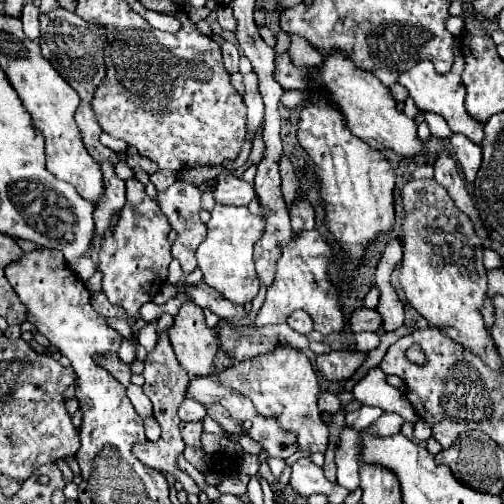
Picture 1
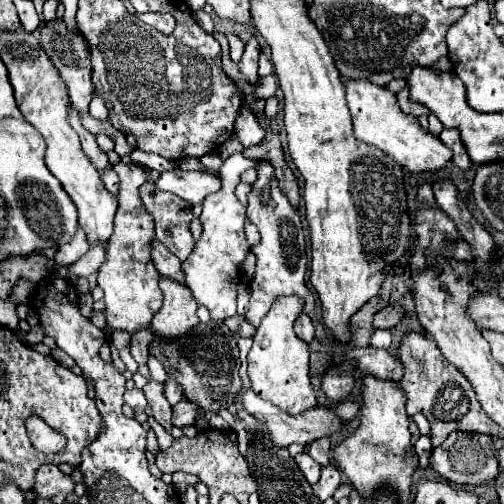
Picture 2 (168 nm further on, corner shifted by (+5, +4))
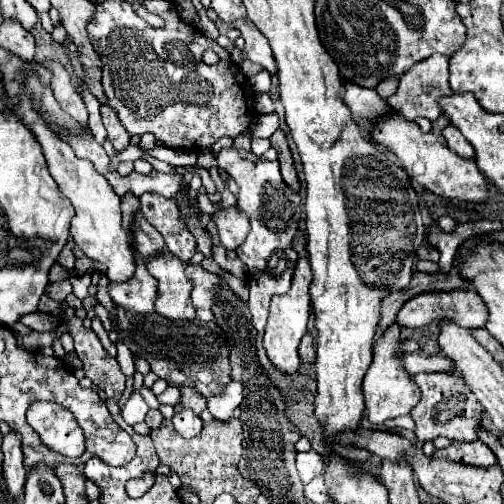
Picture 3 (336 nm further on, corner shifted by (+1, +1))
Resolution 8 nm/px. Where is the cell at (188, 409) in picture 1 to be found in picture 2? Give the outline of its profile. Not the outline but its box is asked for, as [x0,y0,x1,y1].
[164,380,184,406]

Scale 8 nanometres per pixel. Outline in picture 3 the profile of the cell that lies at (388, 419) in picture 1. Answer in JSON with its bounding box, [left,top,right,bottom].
[362,323,420,425]

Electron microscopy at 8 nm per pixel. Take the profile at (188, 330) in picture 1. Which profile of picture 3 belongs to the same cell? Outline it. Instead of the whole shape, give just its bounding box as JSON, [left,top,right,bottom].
[148,253,196,321]

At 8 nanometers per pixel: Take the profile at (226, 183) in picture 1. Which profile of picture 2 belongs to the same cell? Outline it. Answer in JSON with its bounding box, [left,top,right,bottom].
[154,168,220,204]

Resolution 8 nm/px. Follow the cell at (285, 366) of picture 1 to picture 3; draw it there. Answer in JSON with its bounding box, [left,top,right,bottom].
[264,233,312,375]

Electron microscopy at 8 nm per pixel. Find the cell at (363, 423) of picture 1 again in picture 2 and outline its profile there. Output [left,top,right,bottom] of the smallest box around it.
[312,464,342,502]

